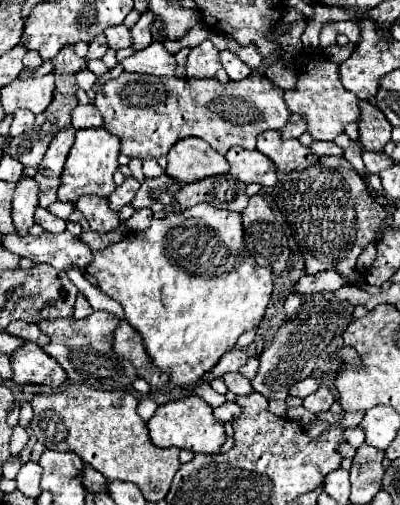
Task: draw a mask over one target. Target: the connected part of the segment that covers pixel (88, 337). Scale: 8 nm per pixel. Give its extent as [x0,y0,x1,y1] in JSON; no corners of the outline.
[37,312,137,390]

